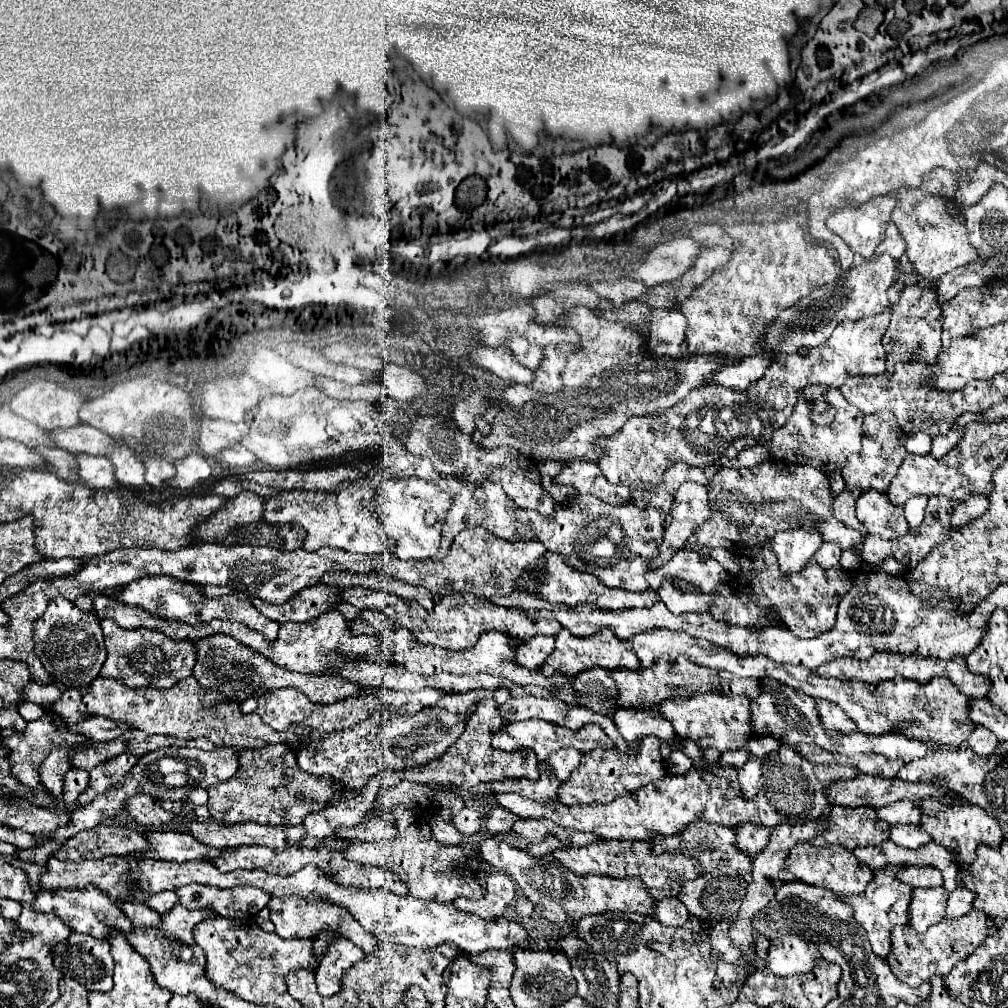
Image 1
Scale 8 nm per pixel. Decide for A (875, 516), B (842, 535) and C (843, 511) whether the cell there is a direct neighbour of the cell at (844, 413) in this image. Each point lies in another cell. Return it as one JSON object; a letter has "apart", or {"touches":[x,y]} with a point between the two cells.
{"A":"apart","B":{"touches":[804,464]},"C":{"touches":[860,444]}}

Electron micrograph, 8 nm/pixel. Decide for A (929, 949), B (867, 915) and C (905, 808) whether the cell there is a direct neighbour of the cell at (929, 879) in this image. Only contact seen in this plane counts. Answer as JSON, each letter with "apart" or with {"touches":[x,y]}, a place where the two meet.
{"A":"apart","B":{"touches":[902,881]},"C":"apart"}

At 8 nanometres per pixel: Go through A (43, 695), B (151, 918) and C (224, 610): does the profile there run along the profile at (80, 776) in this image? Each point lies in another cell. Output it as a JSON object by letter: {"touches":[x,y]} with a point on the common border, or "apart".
{"A":"apart","B":"apart","C":"apart"}

